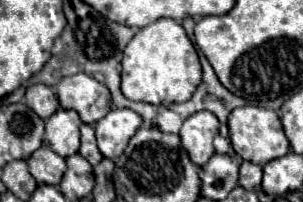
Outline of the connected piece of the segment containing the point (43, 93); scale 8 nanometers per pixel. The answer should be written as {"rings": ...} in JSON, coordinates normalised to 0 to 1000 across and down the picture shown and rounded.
{"rings":[[[102,421],[83,460],[83,520],[96,520],[135,589],[168,579],[195,540],[188,470],[162,421]]]}

